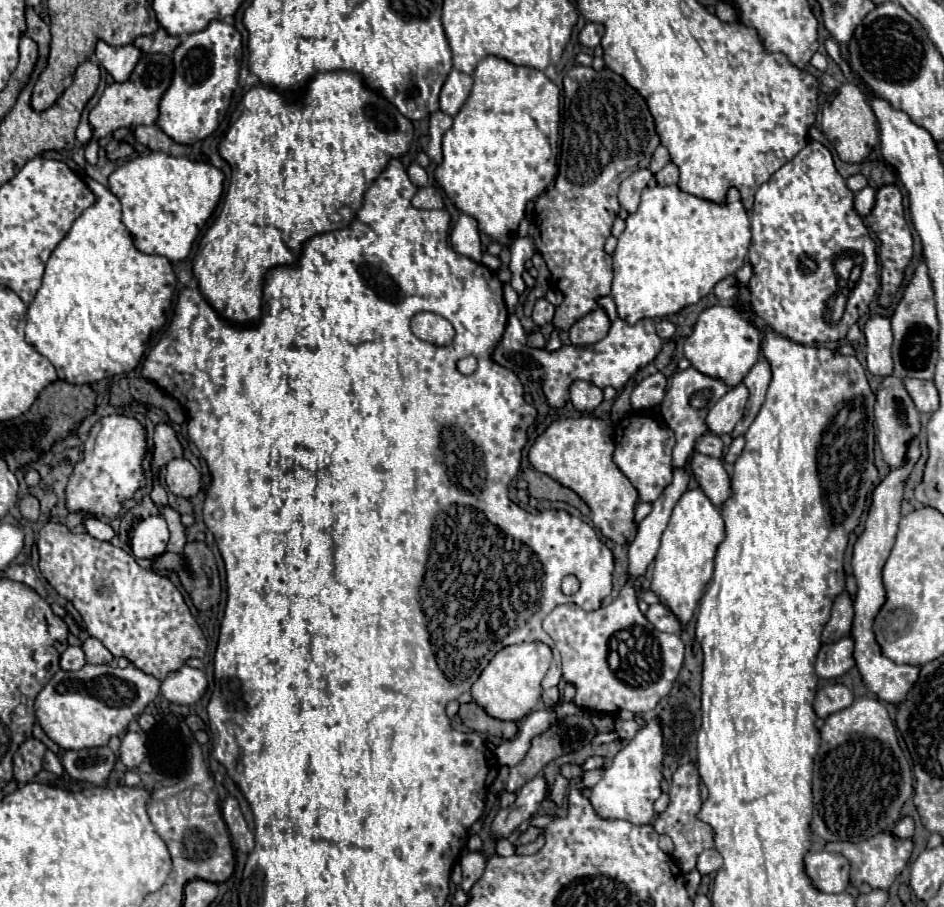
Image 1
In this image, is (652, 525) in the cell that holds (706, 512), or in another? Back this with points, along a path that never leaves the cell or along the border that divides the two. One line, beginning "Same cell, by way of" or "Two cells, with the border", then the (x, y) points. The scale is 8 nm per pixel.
Two cells, with the border (651, 567), (660, 548), (661, 538), (668, 526), (672, 511), (680, 497), (691, 486)

